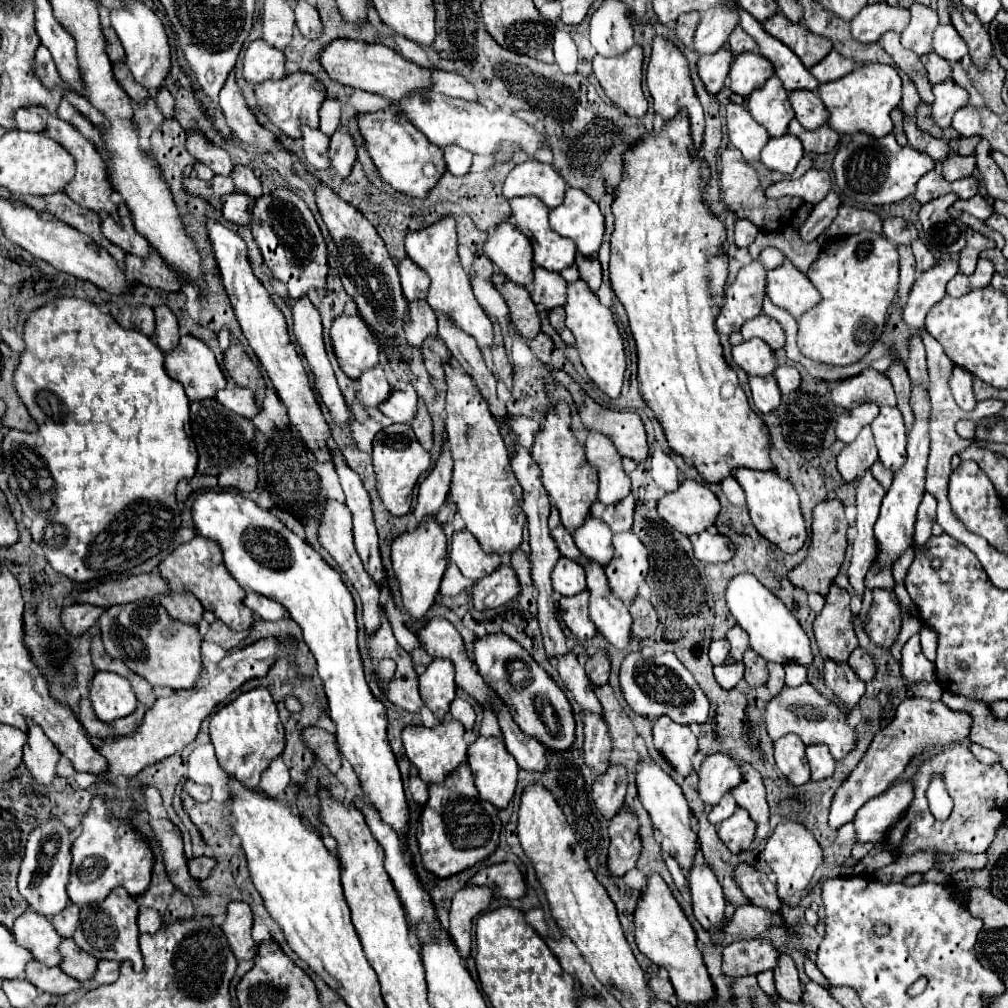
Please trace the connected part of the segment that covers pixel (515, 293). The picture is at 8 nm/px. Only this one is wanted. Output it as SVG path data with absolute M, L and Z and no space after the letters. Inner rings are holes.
M503 273L493 275L491 281L493 281L495 289L503 295L503 299L509 307L511 323L517 329L517 333L525 339L533 339L541 329L541 319L537 315L537 309L535 309L535 303L531 301L529 291L525 287L509 281Z

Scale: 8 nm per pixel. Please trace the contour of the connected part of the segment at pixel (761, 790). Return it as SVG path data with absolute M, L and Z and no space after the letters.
M741 763L739 767L743 779L737 787L731 789L731 795L735 797L739 807L749 811L755 823L769 823L769 805L765 801L765 787L761 775L749 763Z

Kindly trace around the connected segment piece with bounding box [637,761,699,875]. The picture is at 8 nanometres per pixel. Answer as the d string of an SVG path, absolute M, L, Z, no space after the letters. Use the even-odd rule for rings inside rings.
M641 761L639 769L637 769L637 789L639 789L639 801L651 815L653 827L663 837L663 841L661 841L663 851L673 855L677 859L679 867L683 869L683 873L689 875L689 871L693 867L693 859L699 849L699 841L697 841L695 831L691 829L691 809L683 797L681 787L667 773L663 773L663 769L655 761Z

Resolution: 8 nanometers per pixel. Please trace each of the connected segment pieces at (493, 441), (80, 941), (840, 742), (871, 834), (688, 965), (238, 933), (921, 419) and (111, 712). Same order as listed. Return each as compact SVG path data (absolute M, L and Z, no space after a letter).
M455 361L443 363L443 369L447 379L445 431L455 461L451 495L457 501L457 511L485 551L515 551L521 543L521 531L527 519L519 505L523 489L511 469L499 425L491 417L475 381L471 381Z
M123 887L113 889L103 901L85 905L81 909L81 919L79 919L77 931L73 935L75 943L83 951L91 953L97 959L113 959L113 961L99 961L97 963L97 971L93 975L95 985L107 985L107 983L113 983L119 977L121 963L117 963L117 961L129 959L129 961L133 961L135 971L143 969L143 957L141 957L141 951L139 951L138 913L139 907L135 899Z
M803 683L801 687L791 689L785 687L783 693L767 703L763 717L767 723L767 733L773 741L781 739L787 733L795 733L803 739L805 745L825 743L837 761L849 755L857 743L857 731L847 725L847 711L837 707L833 701L827 701L811 683Z
M911 779L891 785L881 795L869 799L855 815L857 841L877 843L887 837L887 831L907 811L913 801Z
M659 875L647 877L647 891L643 891L643 897L639 899L635 911L635 943L641 953L647 955L655 965L667 969L679 1001L685 1005L705 1005L715 999L715 987L705 969L703 955L697 949L695 931L671 889Z
M233 901L227 911L227 919L221 925L233 953L237 959L253 959L257 955L257 945L251 937L253 913L245 901Z
M915 385L911 389L911 397L909 397L915 421L911 431L907 433L907 461L893 473L893 483L887 489L887 495L883 499L881 505L881 515L875 523L875 537L879 541L879 557L873 563L873 569L885 569L885 567L893 567L895 559L899 559L899 555L903 551L907 551L911 547L913 541L913 525L915 525L915 515L917 515L917 507L925 495L925 467L927 467L927 455L929 455L929 413L931 413L931 403L929 403L929 393L923 385Z
M97 671L89 685L89 699L97 717L105 723L127 717L137 707L131 683L115 673Z

